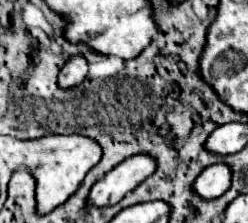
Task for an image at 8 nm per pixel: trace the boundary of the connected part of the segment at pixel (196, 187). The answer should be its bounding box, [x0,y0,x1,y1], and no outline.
[192,164,232,200]

